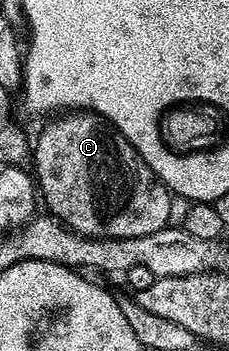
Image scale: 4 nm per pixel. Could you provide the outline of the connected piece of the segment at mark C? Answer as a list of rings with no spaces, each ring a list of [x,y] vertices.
[[[71,110],[66,114],[59,114],[54,117],[39,132],[39,137],[33,140],[33,164],[35,160],[35,170],[33,169],[34,182],[37,185],[38,195],[47,203],[46,211],[55,219],[60,220],[66,228],[72,228],[75,232],[80,232],[83,236],[90,236],[96,240],[124,240],[125,238],[141,238],[145,234],[153,234],[157,230],[168,227],[167,219],[169,218],[169,206],[171,205],[171,193],[166,184],[163,184],[155,175],[153,170],[149,170],[149,166],[141,158],[141,154],[137,154],[134,146],[118,132],[107,120],[96,114],[96,112],[88,112],[86,110]]]

